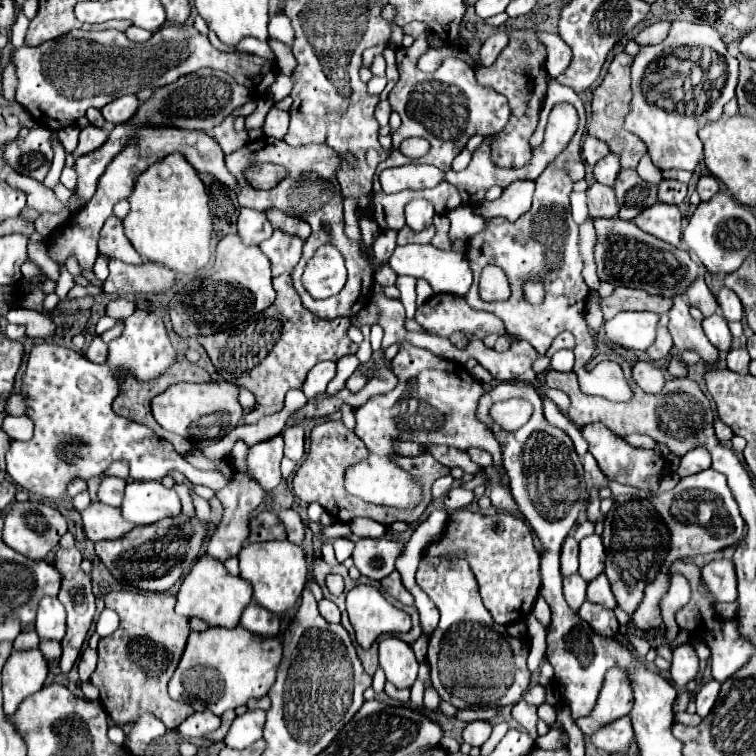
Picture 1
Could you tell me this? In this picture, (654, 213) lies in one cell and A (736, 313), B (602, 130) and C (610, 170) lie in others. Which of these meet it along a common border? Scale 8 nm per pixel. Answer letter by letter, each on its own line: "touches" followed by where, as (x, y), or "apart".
A: apart
B: apart
C: apart

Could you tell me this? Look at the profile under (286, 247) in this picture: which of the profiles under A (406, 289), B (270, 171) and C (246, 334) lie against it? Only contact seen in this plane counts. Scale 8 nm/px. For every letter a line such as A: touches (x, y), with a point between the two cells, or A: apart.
A: apart
B: apart
C: touches (283, 273)

